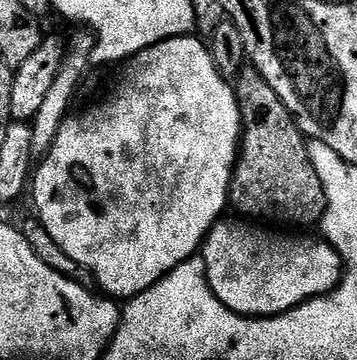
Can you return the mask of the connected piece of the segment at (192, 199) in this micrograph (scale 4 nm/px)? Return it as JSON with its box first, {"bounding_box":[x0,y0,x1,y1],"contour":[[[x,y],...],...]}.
{"bounding_box":[34,34,242,301],"contour":[[[191,34],[179,35],[177,39],[167,39],[147,47],[144,51],[133,55],[127,60],[124,72],[116,83],[116,88],[101,101],[97,107],[84,111],[81,115],[73,114],[65,119],[64,128],[60,130],[52,150],[47,152],[44,164],[37,166],[34,171],[34,191],[36,187],[36,203],[40,206],[38,218],[42,225],[64,248],[64,252],[78,265],[86,265],[94,273],[99,290],[113,295],[119,301],[127,301],[135,295],[141,295],[150,289],[162,277],[166,277],[178,265],[193,258],[203,248],[204,241],[211,233],[213,225],[219,223],[225,214],[224,206],[230,203],[232,190],[232,173],[236,169],[238,152],[242,147],[242,112],[240,102],[236,99],[233,84],[221,75],[212,60],[212,53],[207,42],[192,39]]]}

